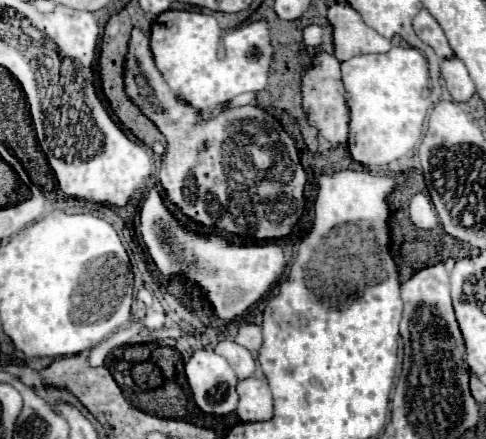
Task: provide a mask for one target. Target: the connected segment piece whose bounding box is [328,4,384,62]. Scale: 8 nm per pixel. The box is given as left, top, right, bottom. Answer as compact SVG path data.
M332 4L328 20L334 28L334 56L342 62L356 54L384 52L382 38L364 26L360 16L348 4Z

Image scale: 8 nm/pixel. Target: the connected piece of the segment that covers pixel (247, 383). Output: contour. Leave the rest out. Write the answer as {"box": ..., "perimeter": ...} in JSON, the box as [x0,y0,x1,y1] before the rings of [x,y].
{"box":[238,378,274,422],"perimeter":[[[248,378],[238,382],[240,406],[238,416],[242,422],[266,422],[274,416],[274,400],[266,380]]]}

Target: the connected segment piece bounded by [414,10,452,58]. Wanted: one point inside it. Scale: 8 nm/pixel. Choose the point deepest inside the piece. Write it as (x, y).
(428, 30)

